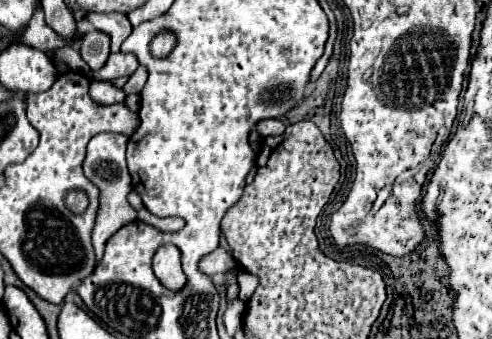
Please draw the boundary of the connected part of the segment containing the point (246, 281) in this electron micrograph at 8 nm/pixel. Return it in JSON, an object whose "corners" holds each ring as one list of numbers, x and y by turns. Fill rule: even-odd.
{"corners":[[241,269,241,273,237,275,237,283,239,283,239,299,241,301,245,301,247,303,247,299,251,297,251,293,255,291,255,287,257,287,257,277,253,277,253,275,249,275,249,273,245,273,243,269]]}

